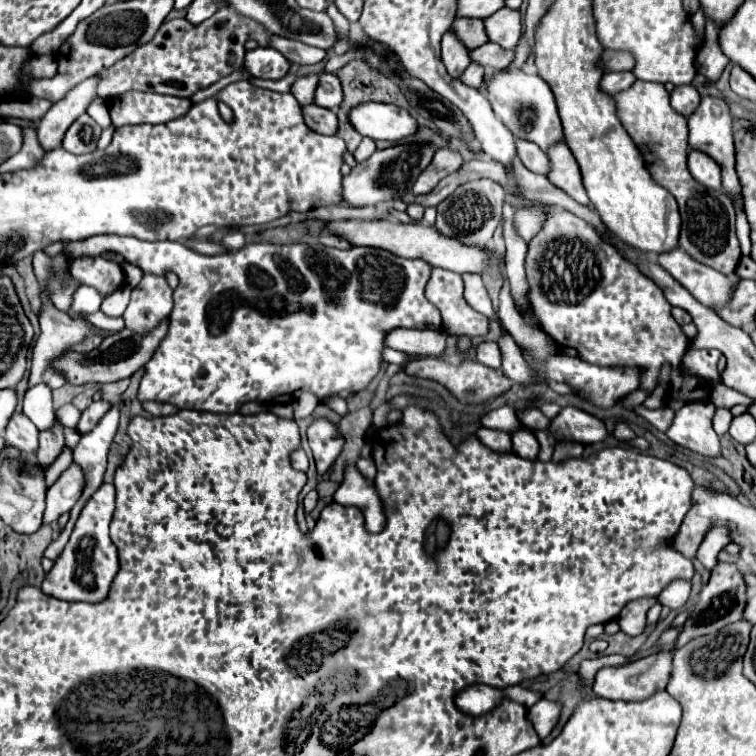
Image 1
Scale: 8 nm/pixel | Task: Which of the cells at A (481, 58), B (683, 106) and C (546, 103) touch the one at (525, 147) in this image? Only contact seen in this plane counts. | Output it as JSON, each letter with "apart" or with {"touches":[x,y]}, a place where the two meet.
{"A":"apart","B":"apart","C":{"touches":[538,146]}}

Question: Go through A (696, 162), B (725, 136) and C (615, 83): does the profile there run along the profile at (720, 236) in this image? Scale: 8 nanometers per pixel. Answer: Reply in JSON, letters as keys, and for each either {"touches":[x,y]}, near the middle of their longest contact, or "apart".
{"A":{"touches":[696,179]},"B":{"touches":[687,133]},"C":{"touches":[626,88]}}

